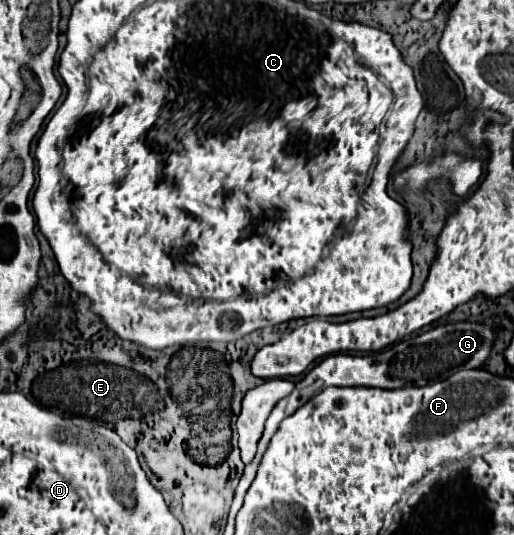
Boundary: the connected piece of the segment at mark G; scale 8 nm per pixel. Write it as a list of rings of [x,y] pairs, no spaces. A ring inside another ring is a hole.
[[[458,322],[458,324],[446,324],[446,326],[436,326],[428,332],[422,332],[418,336],[412,336],[408,340],[402,340],[394,346],[388,346],[382,352],[376,354],[366,354],[364,358],[356,356],[346,356],[346,354],[332,354],[328,358],[324,358],[320,364],[316,364],[292,390],[292,394],[288,394],[286,398],[282,398],[274,410],[270,412],[266,426],[264,426],[264,434],[258,442],[258,452],[254,456],[254,460],[244,468],[244,474],[236,486],[234,498],[244,498],[246,490],[250,488],[254,476],[256,476],[256,468],[262,460],[262,454],[272,438],[272,434],[278,430],[278,424],[294,414],[300,406],[304,406],[310,398],[314,398],[316,394],[320,394],[330,382],[344,388],[344,386],[372,386],[372,388],[384,388],[384,390],[394,390],[394,388],[404,388],[404,386],[426,386],[426,384],[436,384],[446,380],[448,376],[452,376],[458,370],[468,370],[468,368],[478,368],[482,366],[482,362],[486,362],[492,342],[494,342],[494,332],[490,326],[478,324],[478,322]]]

